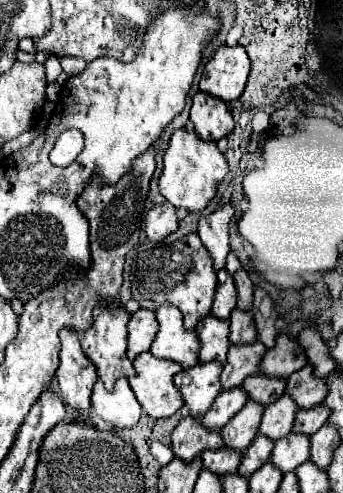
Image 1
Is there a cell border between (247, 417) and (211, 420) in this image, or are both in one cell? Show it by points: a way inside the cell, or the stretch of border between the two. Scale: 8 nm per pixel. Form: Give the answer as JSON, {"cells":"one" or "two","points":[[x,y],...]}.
{"cells":"two","points":[[220,431],[244,407],[244,404],[246,404],[246,402],[248,402],[249,399]]}

